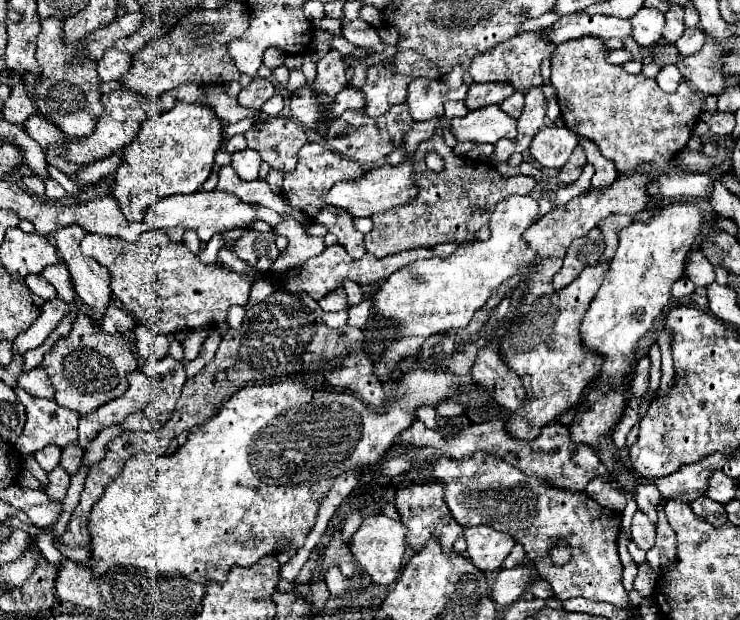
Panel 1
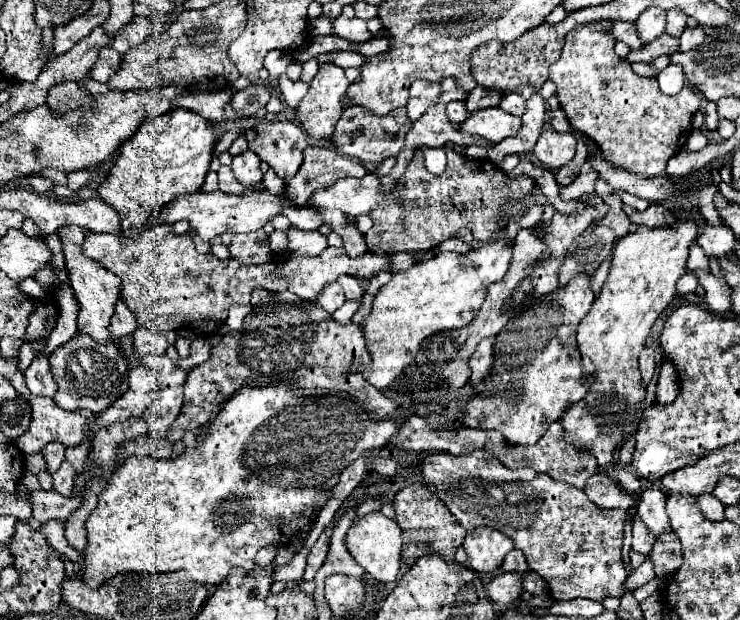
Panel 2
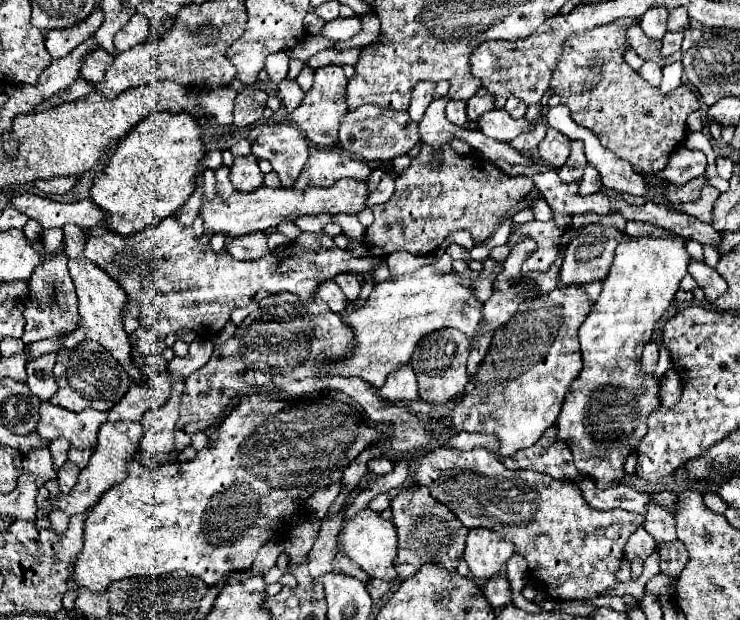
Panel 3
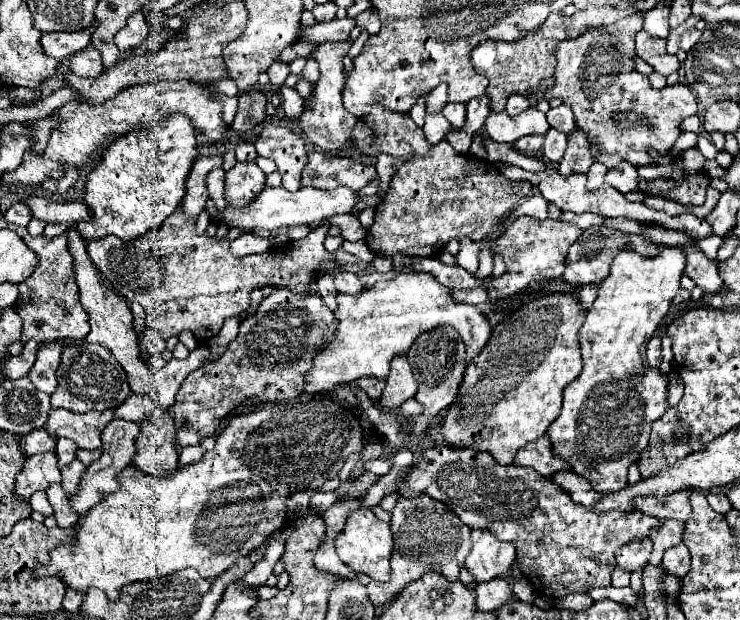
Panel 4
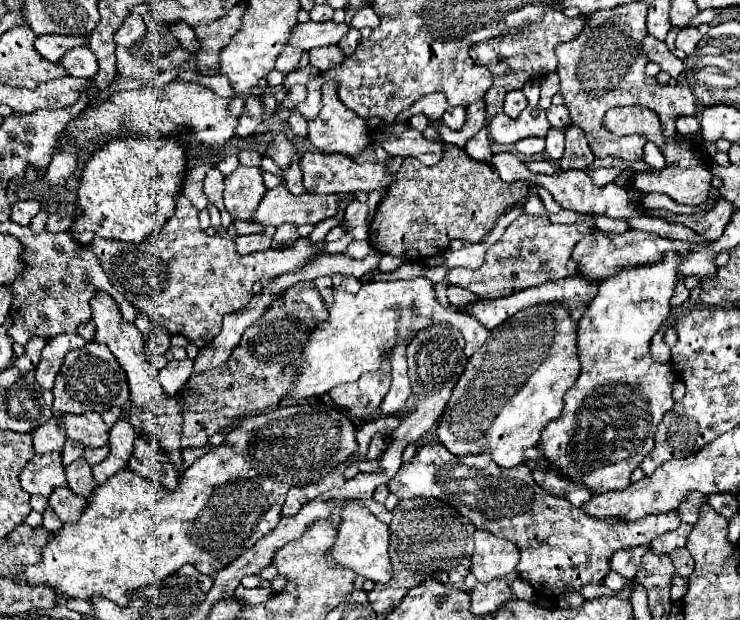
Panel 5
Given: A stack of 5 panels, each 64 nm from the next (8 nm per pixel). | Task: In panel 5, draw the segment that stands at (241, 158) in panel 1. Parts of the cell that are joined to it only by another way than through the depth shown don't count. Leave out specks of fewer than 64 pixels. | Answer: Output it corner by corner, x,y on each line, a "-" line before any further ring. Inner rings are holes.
238,166
232,174
226,176
224,204
232,218
250,220
258,200
264,196
266,186
262,180
262,170
252,166

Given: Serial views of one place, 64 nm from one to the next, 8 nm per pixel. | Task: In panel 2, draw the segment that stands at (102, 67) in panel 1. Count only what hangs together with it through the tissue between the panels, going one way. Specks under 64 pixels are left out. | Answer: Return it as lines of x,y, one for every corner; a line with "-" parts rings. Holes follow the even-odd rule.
102,48
100,58
96,60
96,64
90,70
90,78
96,82
106,82
110,80
110,76
120,68
122,64
122,54
116,52
114,48

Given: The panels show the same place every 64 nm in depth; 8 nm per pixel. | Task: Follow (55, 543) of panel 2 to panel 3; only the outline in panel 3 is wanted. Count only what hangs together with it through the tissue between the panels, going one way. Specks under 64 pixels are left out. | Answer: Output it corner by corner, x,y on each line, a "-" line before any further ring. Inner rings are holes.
52,512
52,516
48,516
48,520
50,520
50,530
60,536
60,534
66,532
70,516
66,516
64,512

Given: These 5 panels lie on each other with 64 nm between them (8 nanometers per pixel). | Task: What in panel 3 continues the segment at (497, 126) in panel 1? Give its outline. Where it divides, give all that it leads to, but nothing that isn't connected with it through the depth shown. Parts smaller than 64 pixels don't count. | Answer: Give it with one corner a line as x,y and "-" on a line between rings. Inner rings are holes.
490,110
484,112
478,120
476,120
476,130
480,130
482,134
486,134
488,138
494,138
498,142
510,142
514,140
518,134
526,132
528,124
524,118
510,118
510,114
506,110

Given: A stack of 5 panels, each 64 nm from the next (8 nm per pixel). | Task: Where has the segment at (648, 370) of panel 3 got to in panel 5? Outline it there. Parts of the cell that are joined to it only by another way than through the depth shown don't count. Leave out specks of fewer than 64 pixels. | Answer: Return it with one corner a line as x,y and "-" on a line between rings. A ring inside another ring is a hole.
658,332
658,334
652,338
652,342
650,342
650,356
652,356
652,360
656,360
656,362
660,362
660,364
670,362
670,348
664,344
662,332

